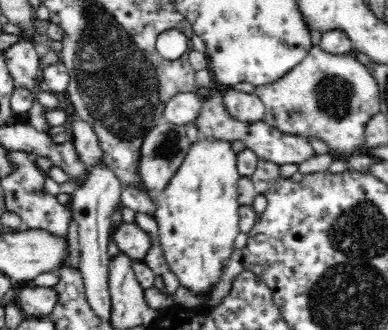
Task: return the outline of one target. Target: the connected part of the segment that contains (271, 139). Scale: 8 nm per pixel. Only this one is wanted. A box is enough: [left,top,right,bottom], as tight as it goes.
[193,83,314,165]

